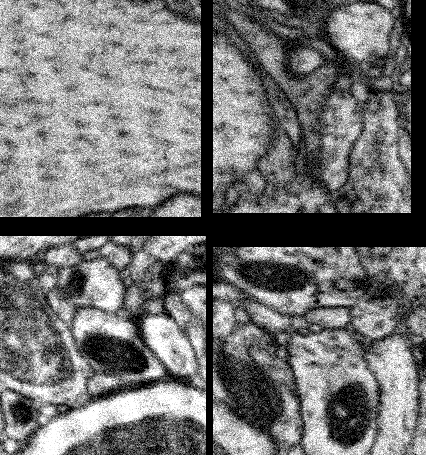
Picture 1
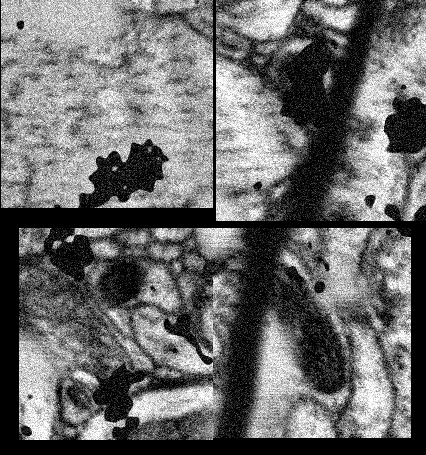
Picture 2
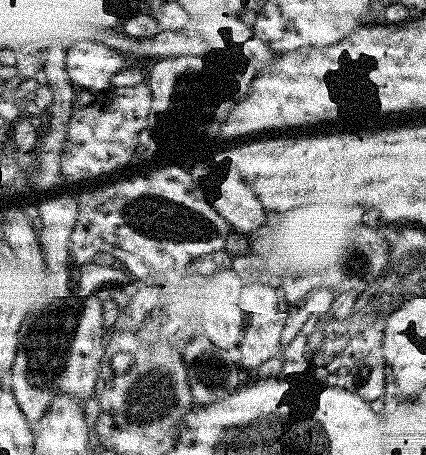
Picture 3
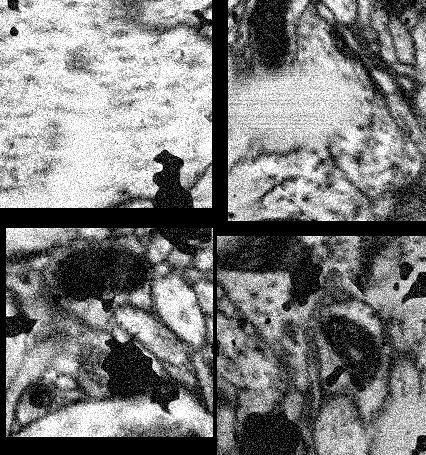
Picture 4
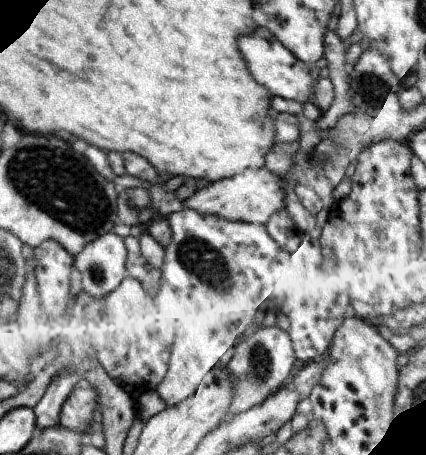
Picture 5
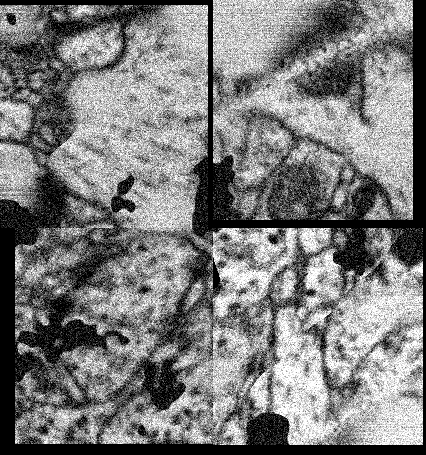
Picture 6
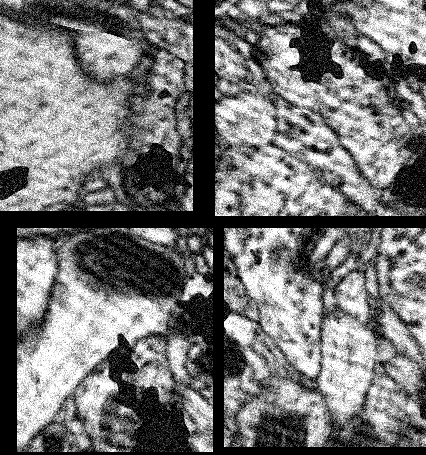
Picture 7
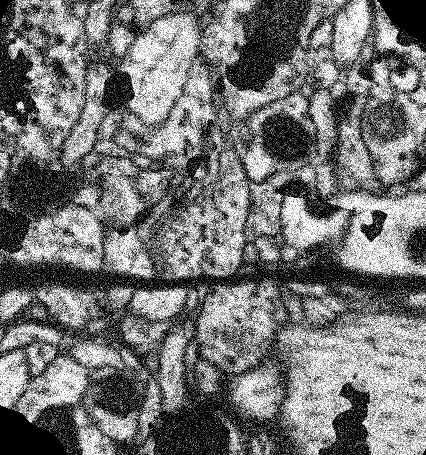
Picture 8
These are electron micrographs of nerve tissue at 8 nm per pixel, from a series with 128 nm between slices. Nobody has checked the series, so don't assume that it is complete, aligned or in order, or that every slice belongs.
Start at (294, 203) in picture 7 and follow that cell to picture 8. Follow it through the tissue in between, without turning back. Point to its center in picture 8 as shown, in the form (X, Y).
(203, 241)

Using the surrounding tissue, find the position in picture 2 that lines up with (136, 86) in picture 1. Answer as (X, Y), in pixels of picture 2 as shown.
(154, 94)

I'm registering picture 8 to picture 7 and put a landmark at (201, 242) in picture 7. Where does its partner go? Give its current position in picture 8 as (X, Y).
(264, 262)

